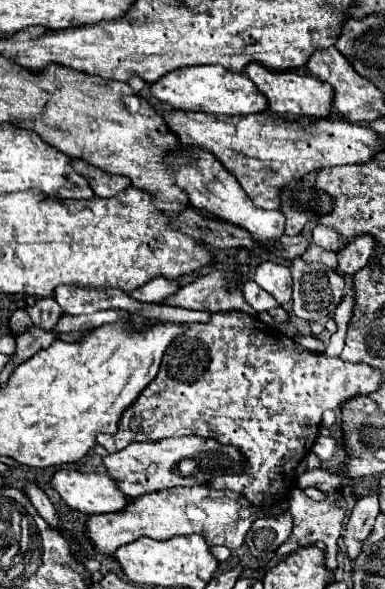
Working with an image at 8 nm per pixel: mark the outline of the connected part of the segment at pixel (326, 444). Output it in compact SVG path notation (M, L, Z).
M319 435L311 451L313 451L321 461L329 461L329 459L335 455L335 451L337 451L337 443L335 443L335 439L331 439L331 437Z

